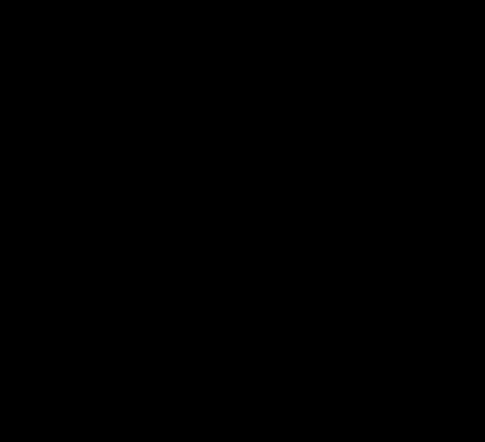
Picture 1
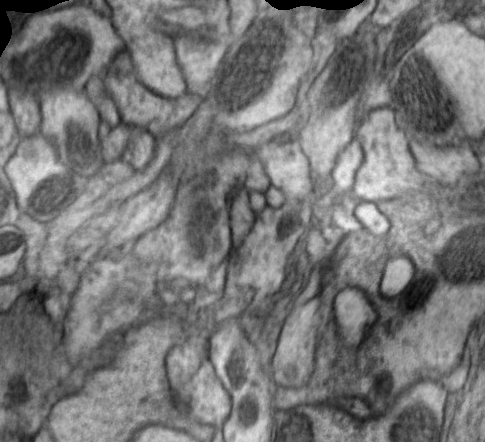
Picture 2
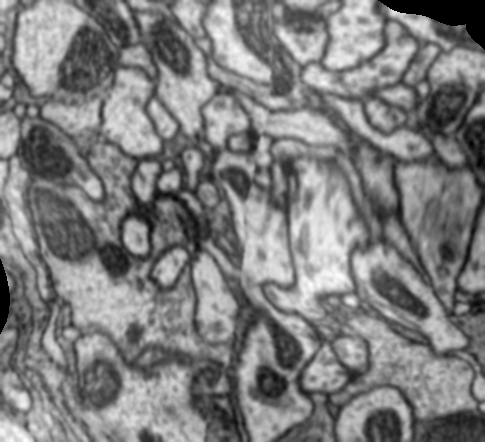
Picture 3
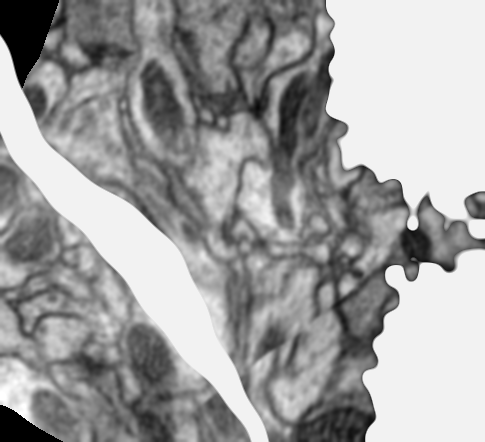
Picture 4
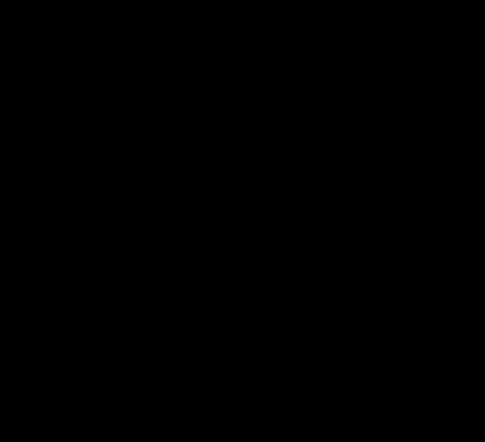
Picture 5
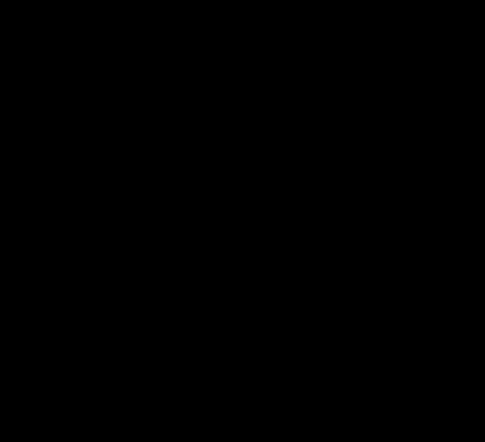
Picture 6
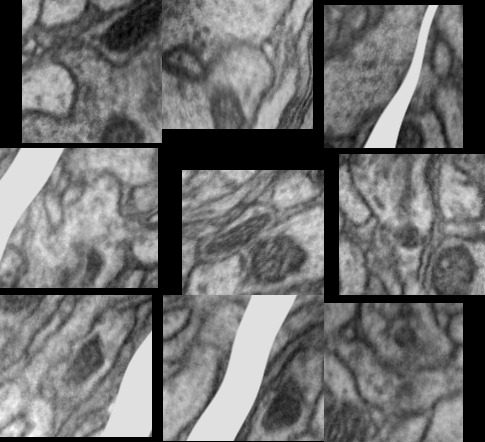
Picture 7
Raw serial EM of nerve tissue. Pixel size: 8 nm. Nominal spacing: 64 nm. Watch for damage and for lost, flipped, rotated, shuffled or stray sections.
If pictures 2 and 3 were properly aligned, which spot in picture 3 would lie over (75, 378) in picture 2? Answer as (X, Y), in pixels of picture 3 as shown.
(447, 347)

